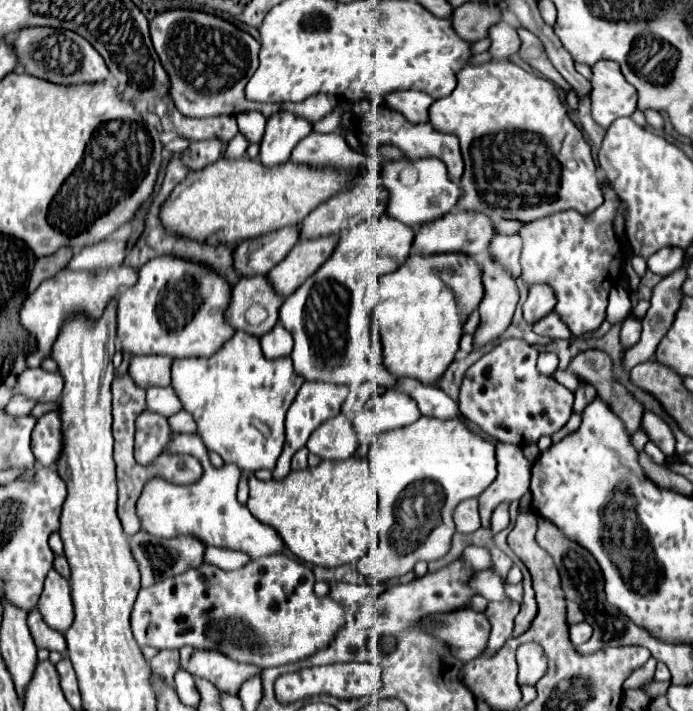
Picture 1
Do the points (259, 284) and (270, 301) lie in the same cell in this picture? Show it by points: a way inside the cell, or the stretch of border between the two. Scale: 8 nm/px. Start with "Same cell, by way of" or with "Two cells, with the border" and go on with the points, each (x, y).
Same cell, by way of (268, 291)

